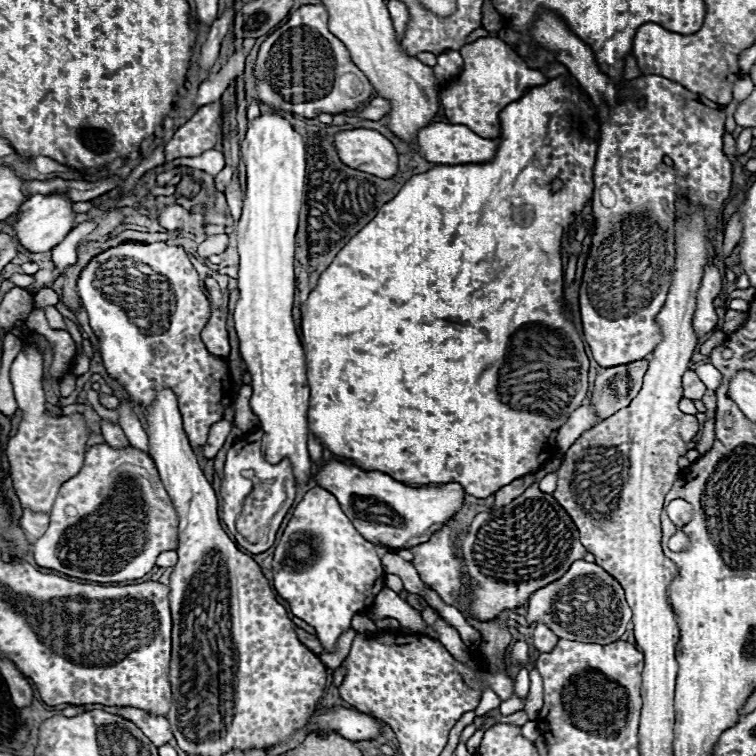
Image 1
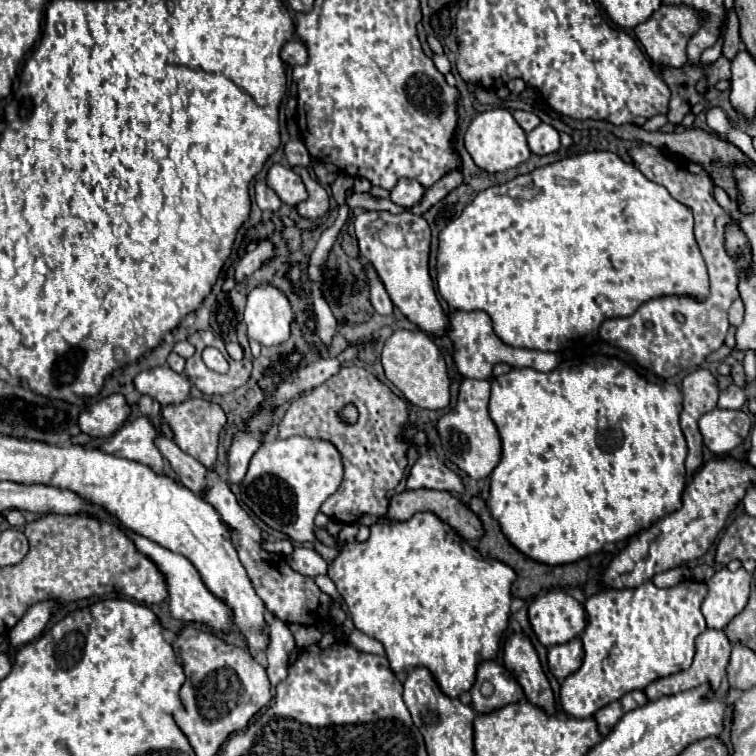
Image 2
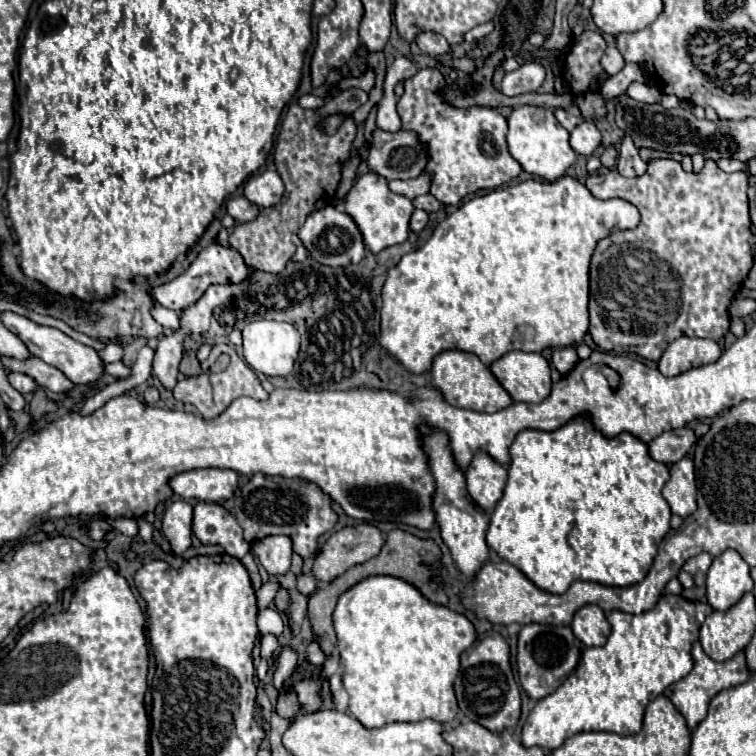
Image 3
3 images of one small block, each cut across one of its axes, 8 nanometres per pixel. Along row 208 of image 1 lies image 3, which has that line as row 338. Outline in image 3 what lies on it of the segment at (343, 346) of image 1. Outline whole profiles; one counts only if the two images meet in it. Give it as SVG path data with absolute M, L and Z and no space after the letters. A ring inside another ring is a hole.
M562 176L554 182L524 180L516 186L496 188L488 194L476 196L476 198L464 202L446 220L442 220L436 226L432 238L420 250L404 254L402 260L394 268L390 268L384 288L382 288L380 346L384 348L384 352L388 356L394 356L408 372L424 374L432 368L434 356L444 350L470 350L472 354L478 354L484 364L492 364L494 360L498 360L500 356L504 356L510 350L542 352L546 348L564 348L564 346L580 344L584 334L588 332L588 262L592 258L592 250L596 248L596 242L600 238L606 238L612 230L636 228L638 222L640 222L640 212L636 210L636 206L632 206L630 202L624 202L620 198L612 198L612 200L592 198L590 190L570 176Z

